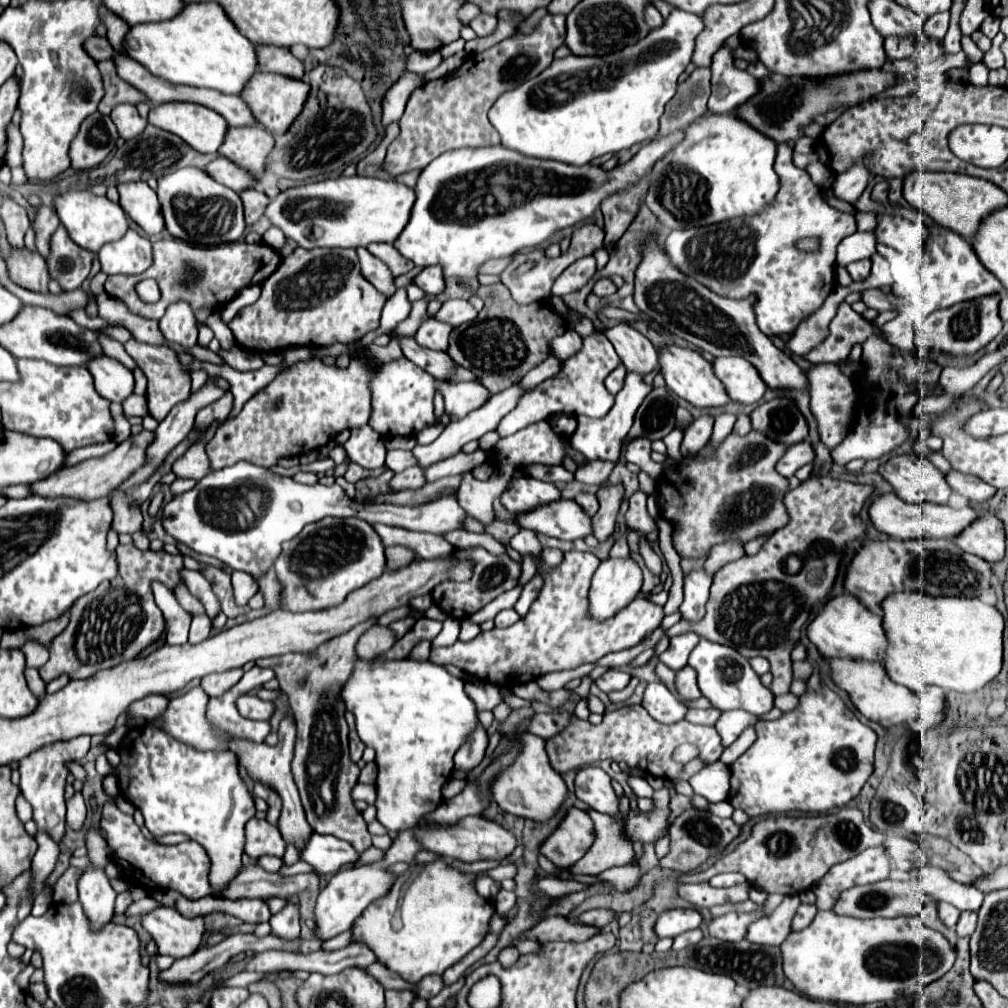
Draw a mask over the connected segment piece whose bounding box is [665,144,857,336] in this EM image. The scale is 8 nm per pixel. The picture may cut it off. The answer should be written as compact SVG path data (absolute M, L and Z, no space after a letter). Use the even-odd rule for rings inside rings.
M783 144L777 146L777 158L775 158L775 172L779 174L779 192L775 206L771 210L765 210L763 214L757 214L757 218L735 218L731 222L715 224L715 226L705 226L705 228L691 228L691 230L673 230L667 240L665 240L665 252L671 260L671 264L687 274L689 278L697 280L711 292L731 298L731 300L743 300L749 296L755 296L753 312L755 312L755 322L759 330L767 336L783 336L783 334L793 334L795 328L799 326L799 318L803 314L813 314L815 310L821 308L825 298L833 292L835 288L835 248L837 244L853 234L857 230L853 214L841 212L833 206L829 206L821 190L813 184L811 176L807 170L797 168L791 162L793 150ZM803 238L817 238L819 240L819 250L815 252L805 252L799 250L797 244Z

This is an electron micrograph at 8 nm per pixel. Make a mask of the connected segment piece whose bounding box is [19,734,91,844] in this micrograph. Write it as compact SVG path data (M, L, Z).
M79 736L71 742L55 742L51 746L43 746L43 750L37 750L35 754L23 758L19 762L19 772L21 772L21 792L23 798L31 804L33 808L33 820L37 828L45 830L57 844L65 836L65 778L67 778L67 760L81 760L91 746L91 736Z

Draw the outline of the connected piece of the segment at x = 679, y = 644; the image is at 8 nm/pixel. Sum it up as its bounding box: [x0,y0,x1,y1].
[659,632,699,670]

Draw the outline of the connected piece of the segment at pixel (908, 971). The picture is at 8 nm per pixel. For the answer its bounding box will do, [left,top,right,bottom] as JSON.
[781,912,957,1006]

